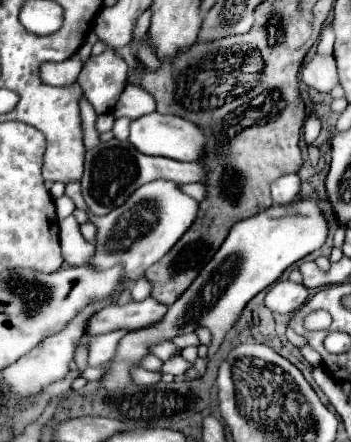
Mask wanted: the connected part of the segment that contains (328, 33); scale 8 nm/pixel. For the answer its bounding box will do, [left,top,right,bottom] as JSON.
[318,25,334,55]

